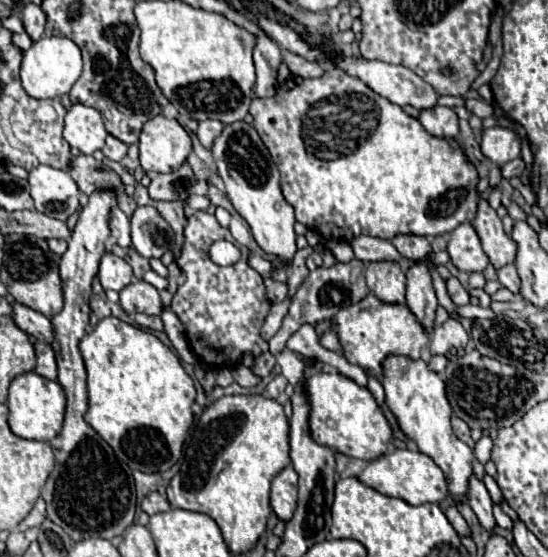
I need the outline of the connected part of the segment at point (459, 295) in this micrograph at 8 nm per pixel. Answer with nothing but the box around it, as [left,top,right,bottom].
[446,277,470,305]

